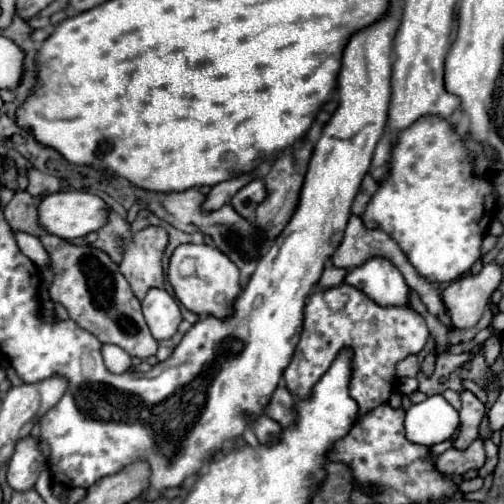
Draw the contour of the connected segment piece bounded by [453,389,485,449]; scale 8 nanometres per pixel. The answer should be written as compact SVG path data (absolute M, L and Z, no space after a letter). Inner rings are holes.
M461 391L461 433L457 441L453 443L455 449L467 449L471 441L479 437L479 423L485 417L485 405L471 393L471 391Z

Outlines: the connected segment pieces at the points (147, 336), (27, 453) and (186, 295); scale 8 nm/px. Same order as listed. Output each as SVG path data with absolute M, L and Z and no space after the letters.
M17 191L15 197L9 201L9 205L3 209L3 213L5 213L5 219L7 219L7 223L11 225L13 231L25 231L25 233L31 233L31 235L39 237L43 247L47 249L47 253L51 257L51 269L53 269L53 275L55 275L53 285L49 289L51 301L63 305L67 309L69 317L81 329L93 333L101 343L115 343L121 349L125 349L129 355L139 357L139 359L147 359L147 357L155 355L159 343L157 343L157 339L153 339L153 335L151 335L151 331L149 331L149 327L145 323L145 317L141 313L141 303L133 295L127 279L119 273L117 263L113 263L111 257L105 251L101 251L101 249L97 249L93 245L73 245L73 243L69 243L69 241L65 241L65 239L57 237L57 235L47 233L37 221L37 207L33 207L33 201L35 199L33 199L33 195L29 191Z
M27 435L15 443L15 451L9 459L7 469L7 483L15 491L31 489L45 467L45 457L39 449L39 439Z
M205 243L179 245L169 259L167 279L173 285L175 297L189 311L197 315L215 315L215 317L231 315L233 301L241 293L239 269L235 267L235 263L225 253L221 253L217 247L211 247Z

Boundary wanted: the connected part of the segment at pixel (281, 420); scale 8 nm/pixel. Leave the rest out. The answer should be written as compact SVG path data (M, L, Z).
M281 381L281 383L277 385L277 389L273 391L271 401L269 401L267 407L265 407L265 415L271 417L271 419L275 419L279 425L287 427L287 425L291 425L291 421L293 421L293 411L291 411L293 403L295 403L295 397L287 391L285 383Z

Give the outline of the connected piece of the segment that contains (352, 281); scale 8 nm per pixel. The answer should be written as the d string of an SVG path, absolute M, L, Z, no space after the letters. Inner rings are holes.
M373 257L371 261L349 269L345 281L381 307L409 305L409 287L403 281L403 275L395 265L387 265L383 257Z

